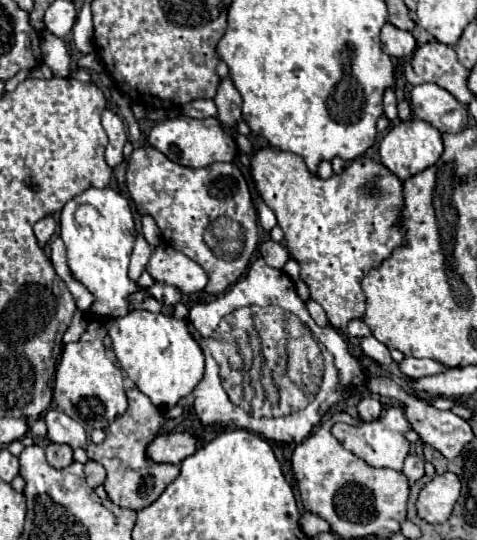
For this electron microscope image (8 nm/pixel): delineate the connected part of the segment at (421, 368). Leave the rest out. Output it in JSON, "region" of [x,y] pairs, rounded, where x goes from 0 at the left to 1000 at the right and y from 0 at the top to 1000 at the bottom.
{"region":[[[847,661],[847,669],[839,669],[834,680],[851,698],[893,698],[931,687],[927,672],[906,665],[872,665],[872,661]]]}

